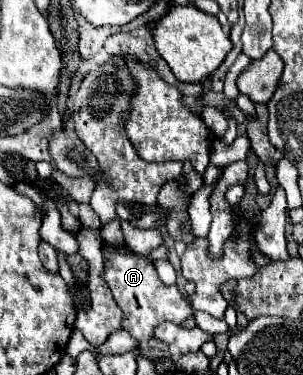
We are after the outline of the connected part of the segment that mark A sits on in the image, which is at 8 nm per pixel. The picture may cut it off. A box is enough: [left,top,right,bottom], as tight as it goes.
[102,247,192,343]

